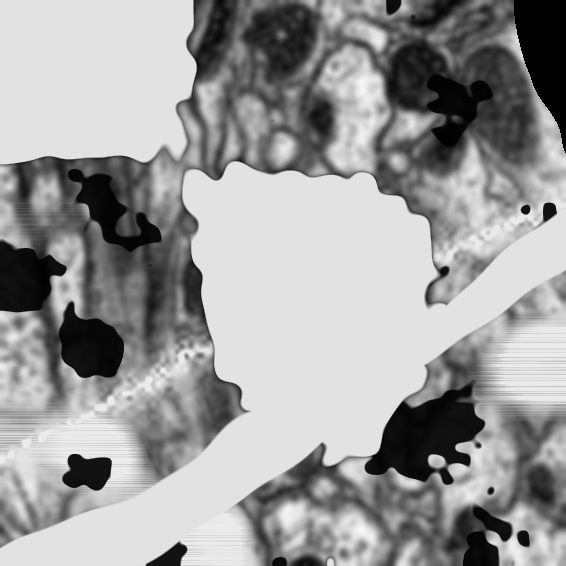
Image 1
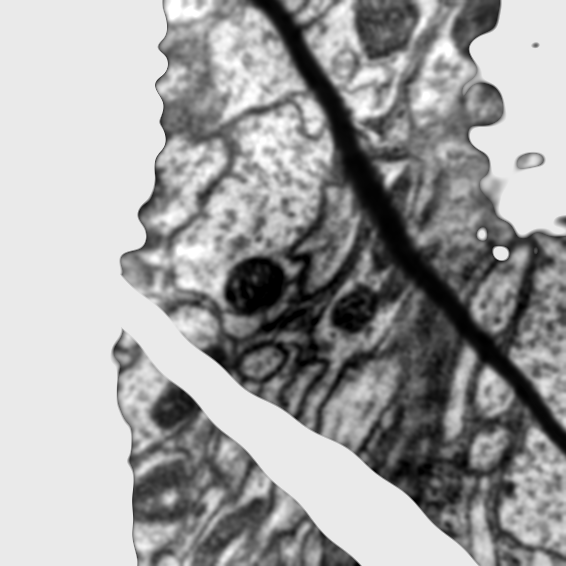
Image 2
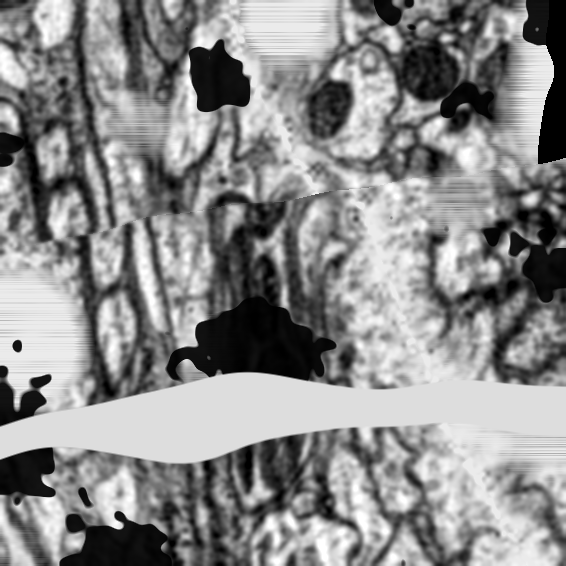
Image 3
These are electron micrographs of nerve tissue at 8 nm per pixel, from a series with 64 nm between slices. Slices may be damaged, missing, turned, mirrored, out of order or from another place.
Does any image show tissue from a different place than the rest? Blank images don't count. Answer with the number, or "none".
none

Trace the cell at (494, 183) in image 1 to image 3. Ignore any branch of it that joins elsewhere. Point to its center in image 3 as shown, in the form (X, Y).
(542, 170)

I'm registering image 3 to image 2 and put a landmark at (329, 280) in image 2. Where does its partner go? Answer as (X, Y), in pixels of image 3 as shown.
(302, 233)

